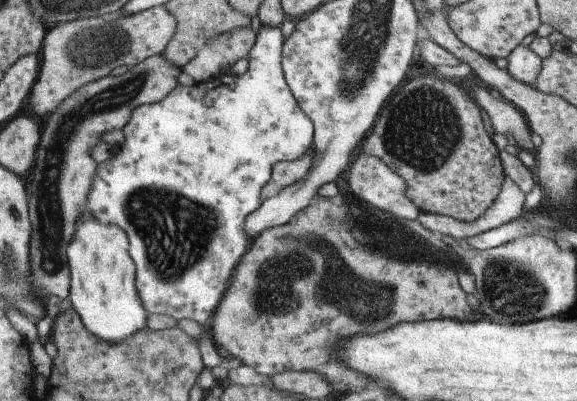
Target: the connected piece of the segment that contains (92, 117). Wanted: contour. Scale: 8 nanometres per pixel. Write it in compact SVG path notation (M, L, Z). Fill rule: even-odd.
M154 55L134 65L126 73L118 77L105 76L84 88L78 89L70 99L66 99L56 111L54 111L42 130L42 141L38 147L34 173L28 173L29 213L32 221L32 245L30 245L30 265L32 265L32 281L36 285L36 295L48 303L52 296L60 297L66 304L71 293L71 272L69 261L69 249L76 237L78 221L86 213L89 201L88 193L94 185L98 163L92 157L92 149L102 141L104 133L114 129L124 129L134 109L143 104L154 104L170 96L180 86L178 76L183 72L182 67L176 67L168 61L165 55Z

